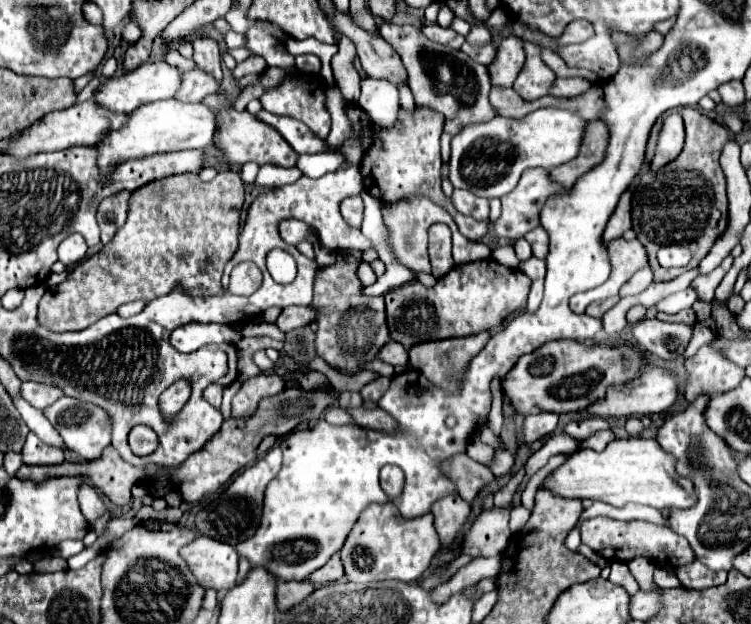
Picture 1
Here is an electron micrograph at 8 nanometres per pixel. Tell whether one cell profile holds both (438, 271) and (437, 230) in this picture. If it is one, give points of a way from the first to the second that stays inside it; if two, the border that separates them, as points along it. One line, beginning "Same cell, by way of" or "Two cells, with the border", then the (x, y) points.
Same cell, by way of (442, 267), (446, 248)

